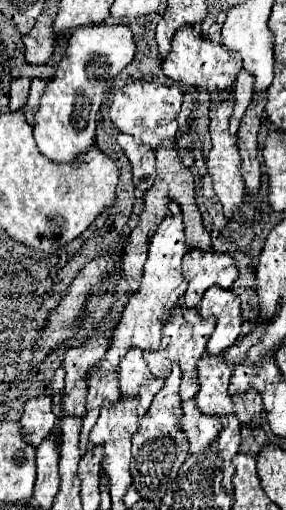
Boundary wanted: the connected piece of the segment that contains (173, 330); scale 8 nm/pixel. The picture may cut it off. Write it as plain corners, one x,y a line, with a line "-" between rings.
175,308
169,316
169,320
163,326
163,336
161,336
161,350
155,352
144,352
144,357
148,362
150,372
155,377
164,377
170,374
171,364
179,364
181,366
181,388
179,388
179,396
183,402
191,400
197,392
199,392
199,382
197,382
197,362
201,360
201,356
205,354
205,344
209,340
209,334
215,330
215,320
207,318
203,320
199,316
199,312
193,310
183,310
183,308

